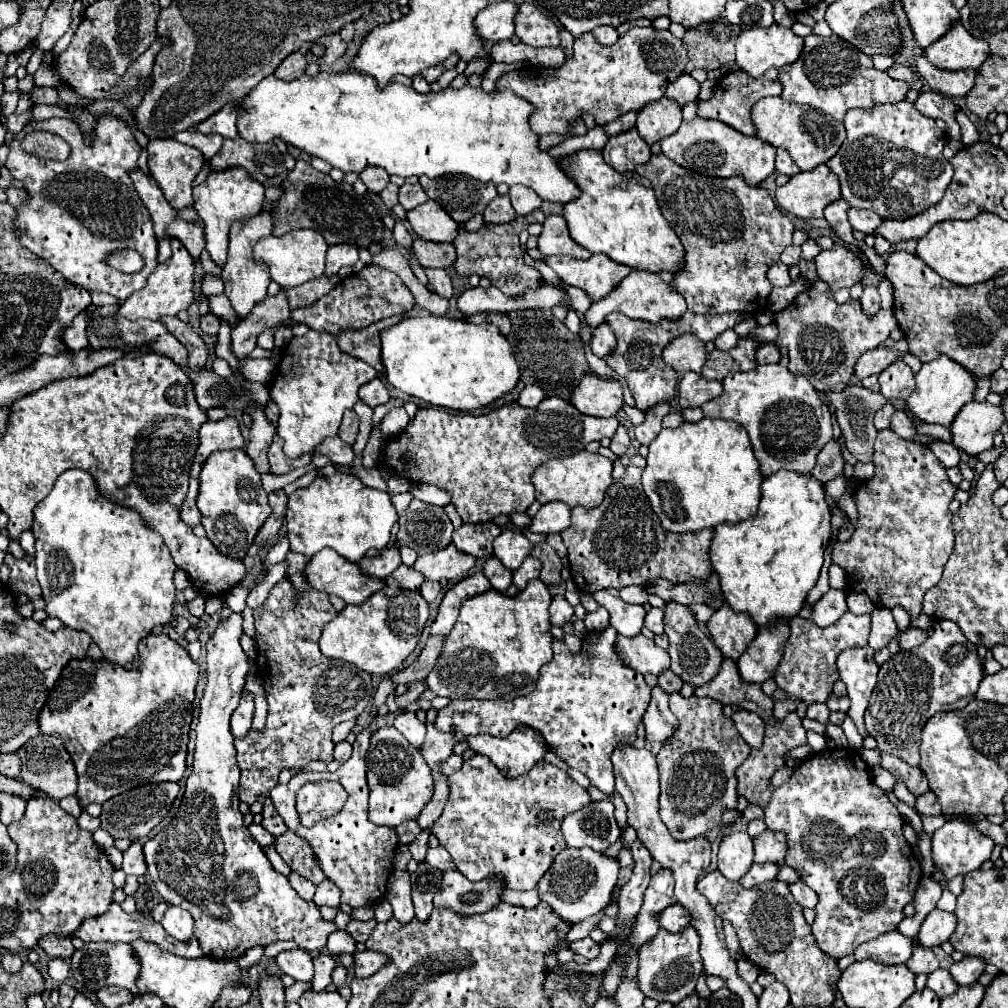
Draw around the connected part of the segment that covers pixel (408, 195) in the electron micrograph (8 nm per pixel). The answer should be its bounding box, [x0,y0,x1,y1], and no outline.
[399,183,423,211]

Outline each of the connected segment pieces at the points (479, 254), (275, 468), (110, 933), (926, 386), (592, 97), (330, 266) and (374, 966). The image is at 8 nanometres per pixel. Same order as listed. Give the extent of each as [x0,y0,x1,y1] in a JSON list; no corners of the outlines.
[[453,209,545,297],[267,437,313,475],[71,903,203,957],[907,357,977,427],[497,27,689,137],[325,245,359,275],[353,951,389,977]]

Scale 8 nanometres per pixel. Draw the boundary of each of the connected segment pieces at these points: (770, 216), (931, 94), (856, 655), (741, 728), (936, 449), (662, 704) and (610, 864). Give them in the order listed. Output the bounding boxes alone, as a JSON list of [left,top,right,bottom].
[[635,153,795,311],[915,91,961,141],[837,647,879,739],[731,711,765,749],[929,439,959,467],[643,685,677,743],[539,849,617,923]]

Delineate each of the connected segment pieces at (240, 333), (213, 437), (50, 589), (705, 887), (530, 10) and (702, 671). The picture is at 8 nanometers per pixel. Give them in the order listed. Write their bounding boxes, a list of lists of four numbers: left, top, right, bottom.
[[231,291,289,359],[191,417,245,479],[33,469,175,665],[697,871,841,1007],[515,3,559,47],[665,601,723,685]]

